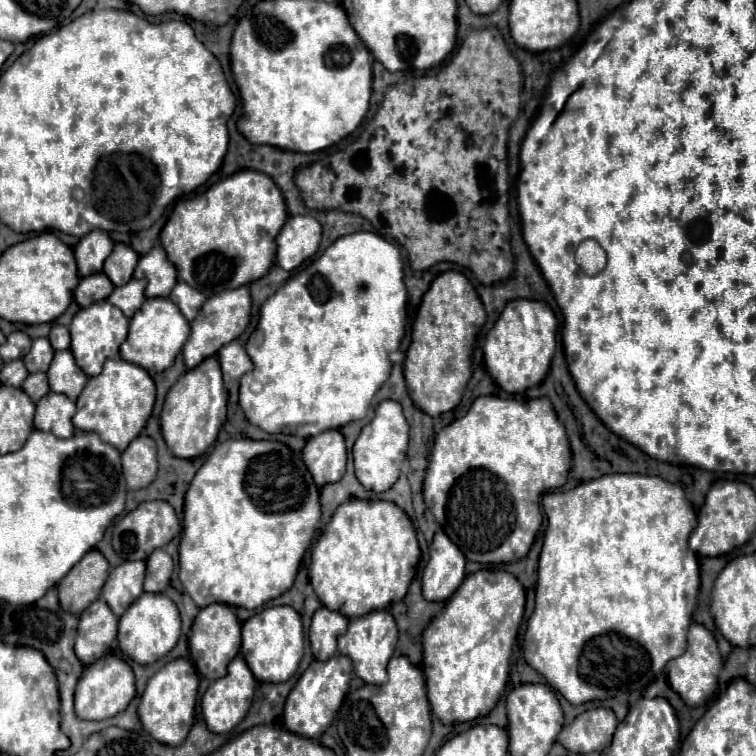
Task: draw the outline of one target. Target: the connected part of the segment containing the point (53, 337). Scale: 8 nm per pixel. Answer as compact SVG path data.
M52 325L48 339L52 343L52 349L56 349L56 351L70 347L70 333L68 333L68 327L64 327L64 325Z

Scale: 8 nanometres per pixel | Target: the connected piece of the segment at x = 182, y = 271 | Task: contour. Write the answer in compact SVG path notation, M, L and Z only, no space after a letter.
M244 169L234 173L232 177L214 183L202 195L178 201L172 211L172 217L168 219L168 223L160 233L160 243L172 265L176 265L178 277L184 283L192 285L194 289L200 289L200 293L204 293L206 297L212 297L220 291L248 285L268 273L276 257L274 239L282 229L286 217L288 213L284 197L276 187L276 183L266 173Z

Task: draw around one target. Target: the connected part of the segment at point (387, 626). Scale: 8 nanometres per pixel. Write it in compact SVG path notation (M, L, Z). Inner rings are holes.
M372 611L364 617L350 619L348 631L338 637L338 651L352 659L354 673L368 685L382 685L386 681L386 665L394 653L398 629L394 617L388 611Z

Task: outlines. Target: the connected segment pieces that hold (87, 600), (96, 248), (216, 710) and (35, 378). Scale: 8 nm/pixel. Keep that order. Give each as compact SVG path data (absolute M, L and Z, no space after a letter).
M96 549L88 551L80 563L58 583L60 607L68 613L80 615L92 601L98 599L100 589L108 577L108 561Z
M94 229L86 237L82 237L80 243L74 247L80 277L100 273L104 259L110 255L112 247L114 247L114 241L102 229Z
M238 655L230 665L228 665L228 673L222 679L216 679L206 693L202 695L200 707L202 707L202 715L206 721L206 727L212 733L228 733L230 729L234 729L248 713L250 705L252 705L252 697L254 697L254 689L256 689L256 679L252 675L252 671L248 669L246 661Z
M34 373L34 375L28 375L26 381L22 383L22 389L24 393L28 393L28 397L32 397L32 401L40 401L40 397L44 397L50 389L48 389L48 377L46 373Z

